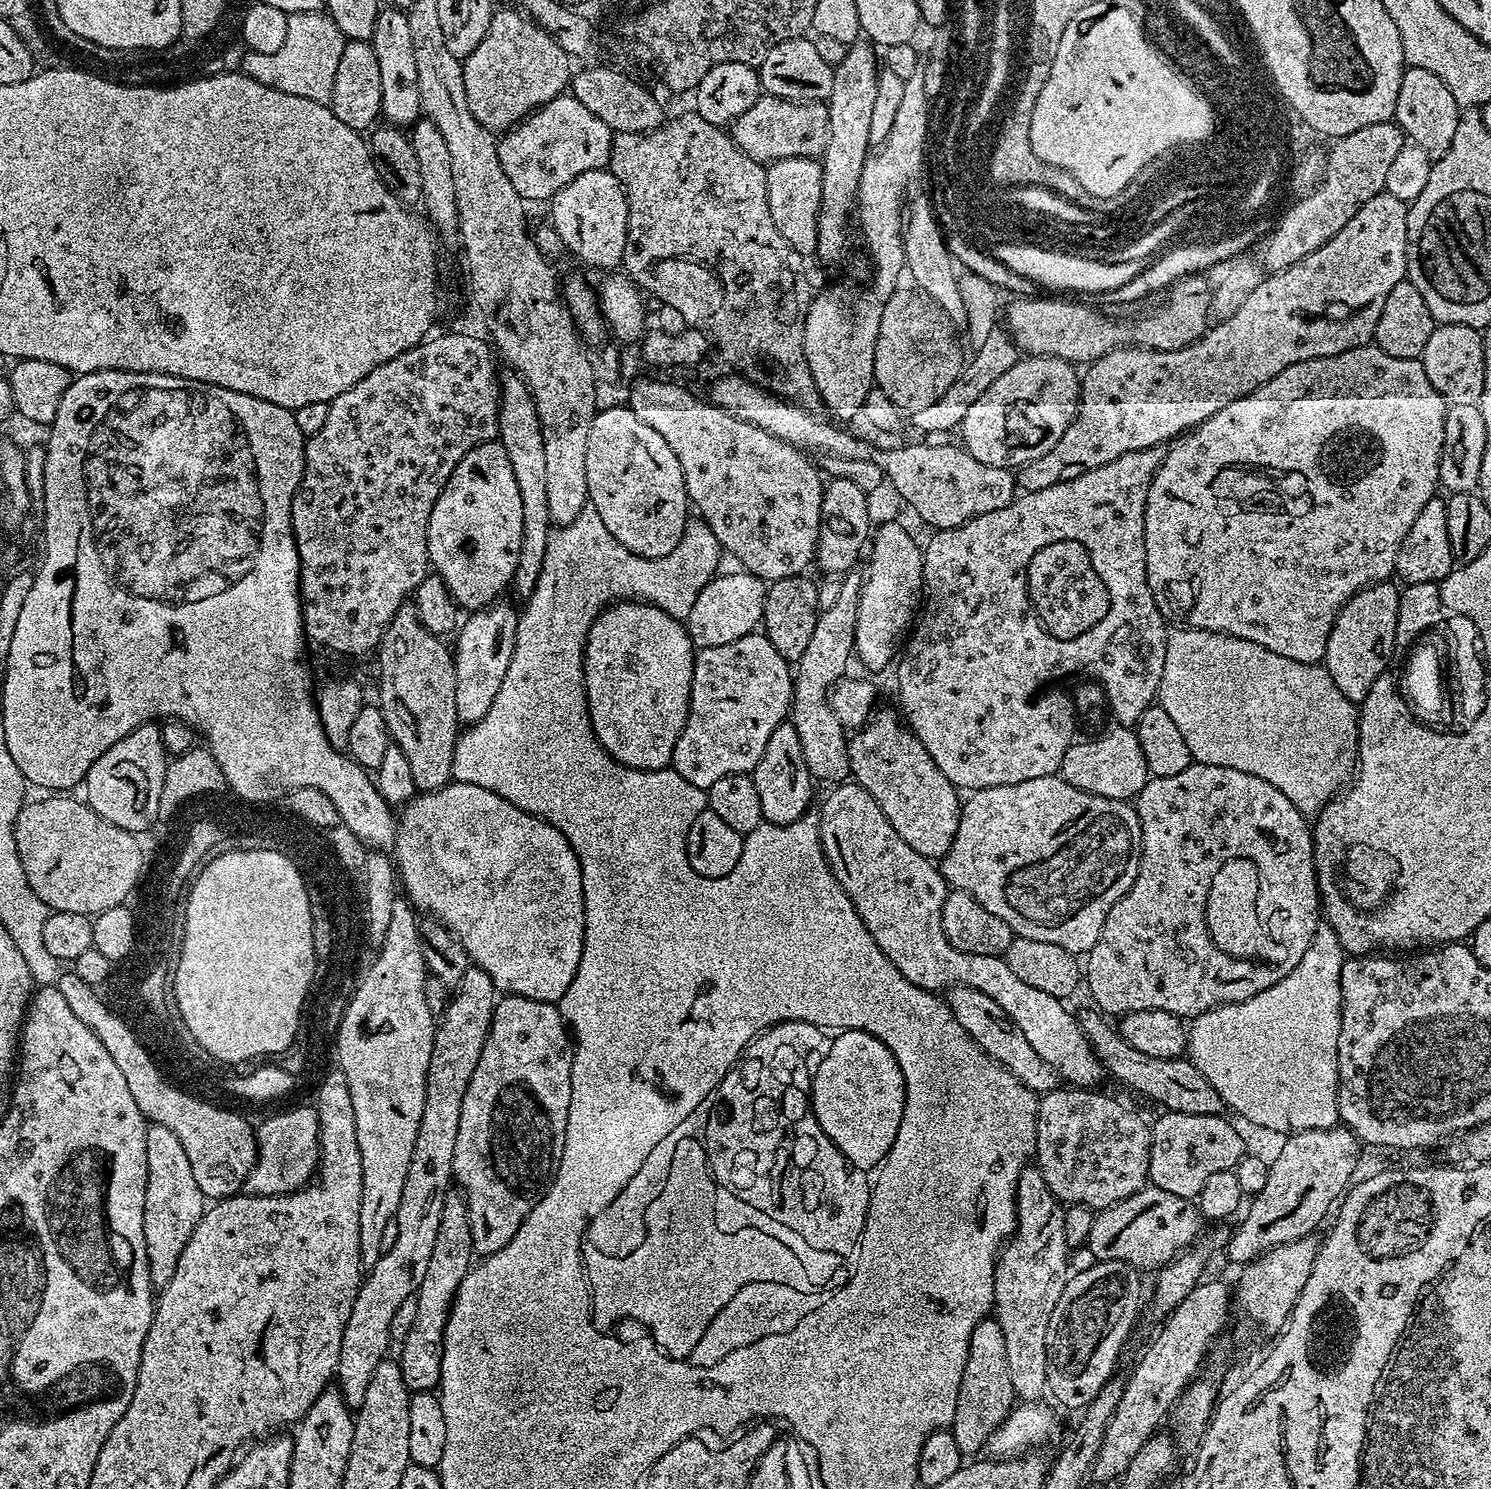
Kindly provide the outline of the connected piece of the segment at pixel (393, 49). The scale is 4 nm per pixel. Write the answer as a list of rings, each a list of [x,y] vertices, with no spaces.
[[[381,7],[374,22],[374,34],[370,41],[374,58],[378,58],[378,70],[382,77],[381,117],[389,124],[411,126],[421,119],[418,94],[418,66],[414,63],[414,42],[410,39],[410,22],[403,8]]]

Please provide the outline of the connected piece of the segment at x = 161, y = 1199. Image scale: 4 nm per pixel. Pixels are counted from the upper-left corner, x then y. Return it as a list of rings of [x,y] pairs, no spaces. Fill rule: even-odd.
[[[156,1123],[148,1124],[146,1134],[146,1210],[144,1233],[146,1234],[146,1258],[150,1266],[153,1285],[163,1286],[174,1278],[174,1266],[194,1234],[194,1226],[203,1218],[206,1199],[194,1182],[189,1159],[174,1134],[174,1130]]]

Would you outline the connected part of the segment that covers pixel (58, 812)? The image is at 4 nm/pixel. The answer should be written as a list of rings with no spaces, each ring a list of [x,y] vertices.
[[[72,794],[45,796],[48,796],[45,800],[25,803],[12,831],[30,890],[38,894],[38,898],[42,898],[44,905],[53,912],[69,912],[93,918],[102,910],[124,904],[127,896],[141,883],[136,876],[136,868],[140,868],[140,856],[136,856],[136,844],[128,840],[127,831],[114,826],[114,822],[106,822],[106,818],[102,818],[91,803],[83,799],[75,800]]]

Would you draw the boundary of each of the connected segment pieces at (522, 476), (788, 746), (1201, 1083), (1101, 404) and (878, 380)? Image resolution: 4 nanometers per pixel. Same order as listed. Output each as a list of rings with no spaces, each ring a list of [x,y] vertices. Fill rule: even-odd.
[[[509,374],[508,377],[500,380],[500,412],[496,415],[496,431],[498,442],[506,450],[506,458],[510,458],[510,467],[514,469],[518,494],[522,494],[522,550],[518,554],[518,570],[514,570],[514,578],[510,586],[512,590],[516,590],[520,598],[526,598],[534,594],[534,586],[538,586],[538,574],[542,574],[542,558],[546,556],[546,542],[553,523],[550,518],[550,506],[546,502],[546,454],[542,447],[542,430],[538,422],[534,398],[526,382],[515,374]]]
[[[791,722],[779,724],[774,734],[770,734],[770,742],[766,742],[766,750],[750,775],[762,801],[762,814],[767,823],[787,826],[803,817],[800,815],[812,800],[814,777],[808,772],[802,746],[798,742],[798,730]]]
[[[1099,1010],[1079,1013],[1080,1028],[1086,1034],[1094,1054],[1109,1077],[1113,1076],[1120,1084],[1149,1096],[1161,1109],[1182,1114],[1221,1115],[1226,1105],[1218,1090],[1210,1086],[1210,1082],[1187,1058],[1150,1058],[1150,1054],[1142,1054],[1142,1050],[1134,1050],[1126,1038],[1120,1036],[1117,1025],[1105,1013]]]
[[[1382,191],[1374,198],[1370,198],[1370,202],[1362,205],[1354,214],[1354,218],[1350,218],[1350,222],[1346,222],[1346,226],[1342,226],[1342,230],[1338,230],[1338,234],[1334,234],[1334,238],[1330,238],[1330,242],[1326,242],[1326,246],[1314,250],[1314,254],[1294,262],[1294,266],[1290,266],[1286,270],[1265,275],[1254,290],[1254,294],[1250,294],[1246,298],[1246,302],[1242,302],[1242,306],[1238,306],[1238,310],[1234,310],[1234,314],[1230,314],[1230,318],[1213,323],[1208,331],[1190,346],[1180,348],[1177,352],[1153,352],[1151,348],[1137,348],[1135,346],[1115,348],[1102,358],[1093,360],[1091,364],[1087,365],[1085,372],[1088,373],[1083,373],[1080,382],[1080,405],[1076,408],[1076,416],[1070,422],[1066,434],[1062,434],[1062,438],[1058,438],[1058,442],[1050,451],[1042,454],[1042,458],[1023,465],[1019,469],[1019,487],[1029,492],[1040,492],[1046,486],[1054,486],[1058,482],[1073,480],[1098,466],[1106,466],[1106,462],[1114,462],[1114,458],[1122,458],[1122,454],[1167,445],[1189,430],[1199,426],[1206,418],[1218,414],[1218,410],[1222,410],[1222,406],[1230,406],[1230,402],[1258,390],[1258,386],[1270,382],[1270,378],[1282,374],[1282,370],[1286,370],[1286,366],[1294,366],[1298,362],[1306,362],[1314,358],[1326,358],[1334,354],[1342,354],[1346,350],[1360,348],[1363,344],[1369,343],[1376,335],[1378,318],[1382,314],[1382,306],[1386,303],[1390,290],[1394,290],[1394,286],[1398,286],[1398,282],[1405,280],[1408,275],[1407,221],[1408,204],[1394,198],[1388,192]]]
[[[909,286],[897,287],[896,293],[886,302],[882,310],[880,333],[874,354],[874,370],[876,371],[875,383],[888,395],[899,408],[909,413],[916,412],[930,403],[943,397],[950,388],[950,382],[958,378],[964,369],[966,356],[960,353],[960,344],[956,341],[957,329],[950,322],[950,318],[925,292]]]

